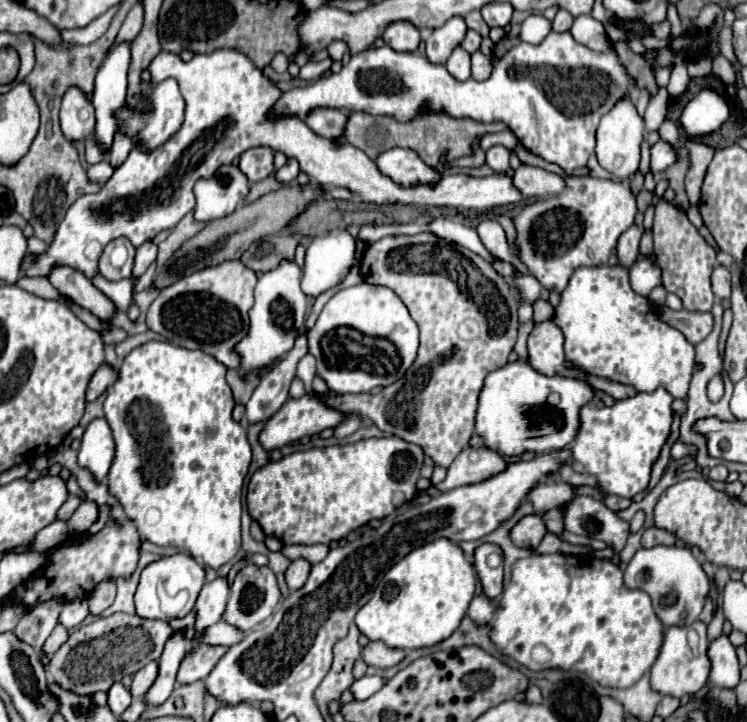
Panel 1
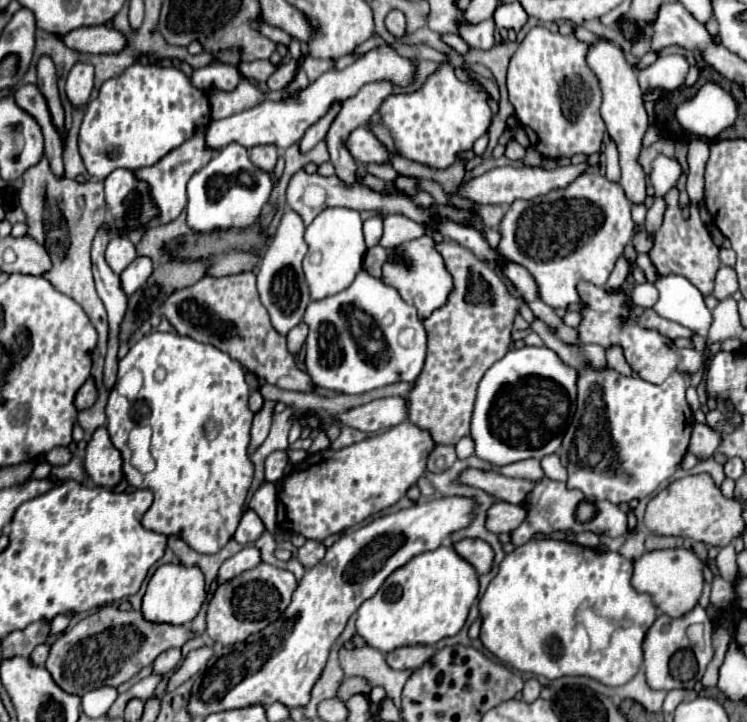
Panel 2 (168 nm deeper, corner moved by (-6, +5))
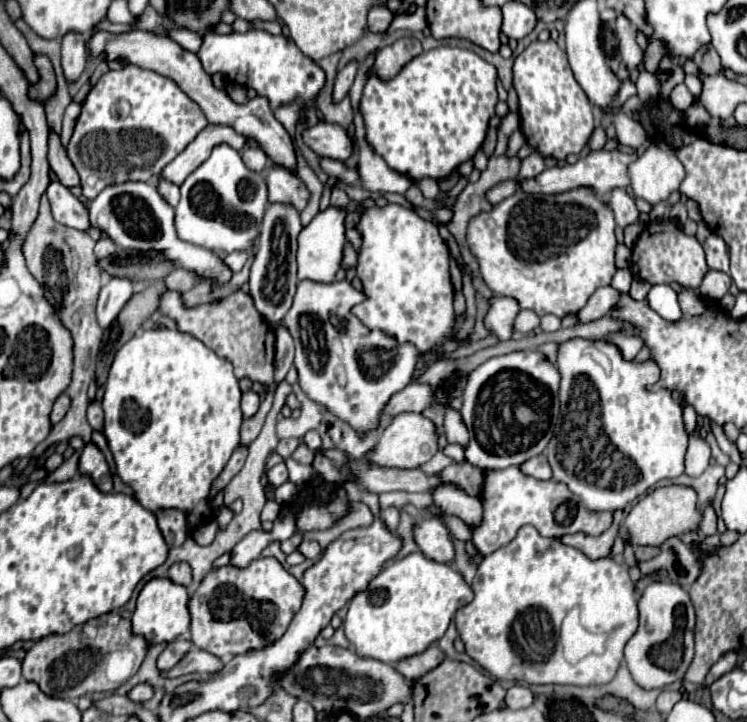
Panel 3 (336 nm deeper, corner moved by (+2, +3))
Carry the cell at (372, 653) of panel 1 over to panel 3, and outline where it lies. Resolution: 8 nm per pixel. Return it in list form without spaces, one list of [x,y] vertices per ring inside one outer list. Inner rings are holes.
[[[432,644],[426,652],[418,654],[418,656],[410,656],[406,660],[400,660],[398,662],[398,672],[402,672],[402,676],[406,676],[408,680],[418,680],[422,678],[424,674],[428,674],[430,670],[434,670],[442,660],[446,658],[446,654],[436,646]]]

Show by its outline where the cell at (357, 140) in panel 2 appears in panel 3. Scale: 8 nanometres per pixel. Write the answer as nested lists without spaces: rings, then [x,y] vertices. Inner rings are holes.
[[[318,122],[302,130],[302,140],[310,146],[318,156],[328,156],[344,162],[352,154],[352,140],[346,130],[336,124]]]

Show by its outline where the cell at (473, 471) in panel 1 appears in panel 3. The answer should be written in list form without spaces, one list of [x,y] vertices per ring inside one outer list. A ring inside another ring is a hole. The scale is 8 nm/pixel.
[[[544,454],[526,460],[520,468],[522,468],[522,472],[526,472],[528,476],[534,476],[538,480],[550,480],[552,478],[552,468],[550,468],[550,464],[548,464]]]

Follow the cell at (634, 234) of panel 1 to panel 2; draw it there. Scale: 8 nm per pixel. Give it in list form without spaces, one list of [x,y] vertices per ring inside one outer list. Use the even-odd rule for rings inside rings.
[[[620,256],[614,270],[612,270],[612,274],[610,274],[610,278],[608,278],[608,282],[606,282],[606,288],[614,290],[614,286],[620,286],[628,274],[630,274],[630,260]]]

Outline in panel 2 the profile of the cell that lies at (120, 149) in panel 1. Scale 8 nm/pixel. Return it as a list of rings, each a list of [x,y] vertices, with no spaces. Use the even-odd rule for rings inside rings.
[[[126,168],[114,170],[106,180],[104,180],[104,194],[106,194],[106,210],[110,212],[112,218],[118,218],[122,214],[122,198],[134,190],[134,172]]]

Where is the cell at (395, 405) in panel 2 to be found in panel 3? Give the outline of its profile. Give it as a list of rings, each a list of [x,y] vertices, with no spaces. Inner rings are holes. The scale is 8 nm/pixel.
[[[410,382],[402,392],[390,398],[386,404],[386,416],[396,416],[400,412],[424,412],[434,404],[434,388],[430,384]]]

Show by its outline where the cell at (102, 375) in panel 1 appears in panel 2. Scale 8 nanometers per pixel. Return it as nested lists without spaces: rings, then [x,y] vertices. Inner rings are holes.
[[[88,378],[82,388],[78,390],[76,394],[76,406],[78,410],[84,410],[84,408],[90,408],[98,398],[98,388],[96,388],[96,380],[94,378]]]

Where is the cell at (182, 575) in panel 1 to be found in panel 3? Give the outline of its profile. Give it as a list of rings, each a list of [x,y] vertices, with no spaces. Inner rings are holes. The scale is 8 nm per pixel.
[[[152,578],[144,584],[138,594],[136,610],[132,614],[132,632],[144,636],[144,640],[154,646],[162,642],[172,642],[180,634],[184,634],[190,626],[190,612],[186,612],[188,592],[184,586],[170,582],[168,578]]]

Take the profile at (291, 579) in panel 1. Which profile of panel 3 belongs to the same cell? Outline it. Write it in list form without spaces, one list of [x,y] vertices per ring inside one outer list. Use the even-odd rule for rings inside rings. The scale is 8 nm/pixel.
[[[302,542],[302,544],[300,544],[300,552],[302,552],[306,558],[316,560],[316,558],[322,554],[322,548],[320,548],[318,542]]]

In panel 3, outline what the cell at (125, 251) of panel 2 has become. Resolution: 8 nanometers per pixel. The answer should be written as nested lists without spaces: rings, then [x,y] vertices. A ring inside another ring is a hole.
[[[104,236],[104,238],[100,238],[100,240],[96,242],[94,254],[96,254],[96,258],[106,258],[106,256],[114,254],[114,250],[116,250],[116,244],[114,244],[108,236]]]

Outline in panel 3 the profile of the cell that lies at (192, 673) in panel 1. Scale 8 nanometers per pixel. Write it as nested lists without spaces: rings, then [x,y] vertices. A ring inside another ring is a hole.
[[[138,684],[138,686],[134,686],[130,692],[128,692],[128,698],[132,700],[132,702],[146,702],[150,696],[152,696],[152,688],[150,688],[150,684]]]

